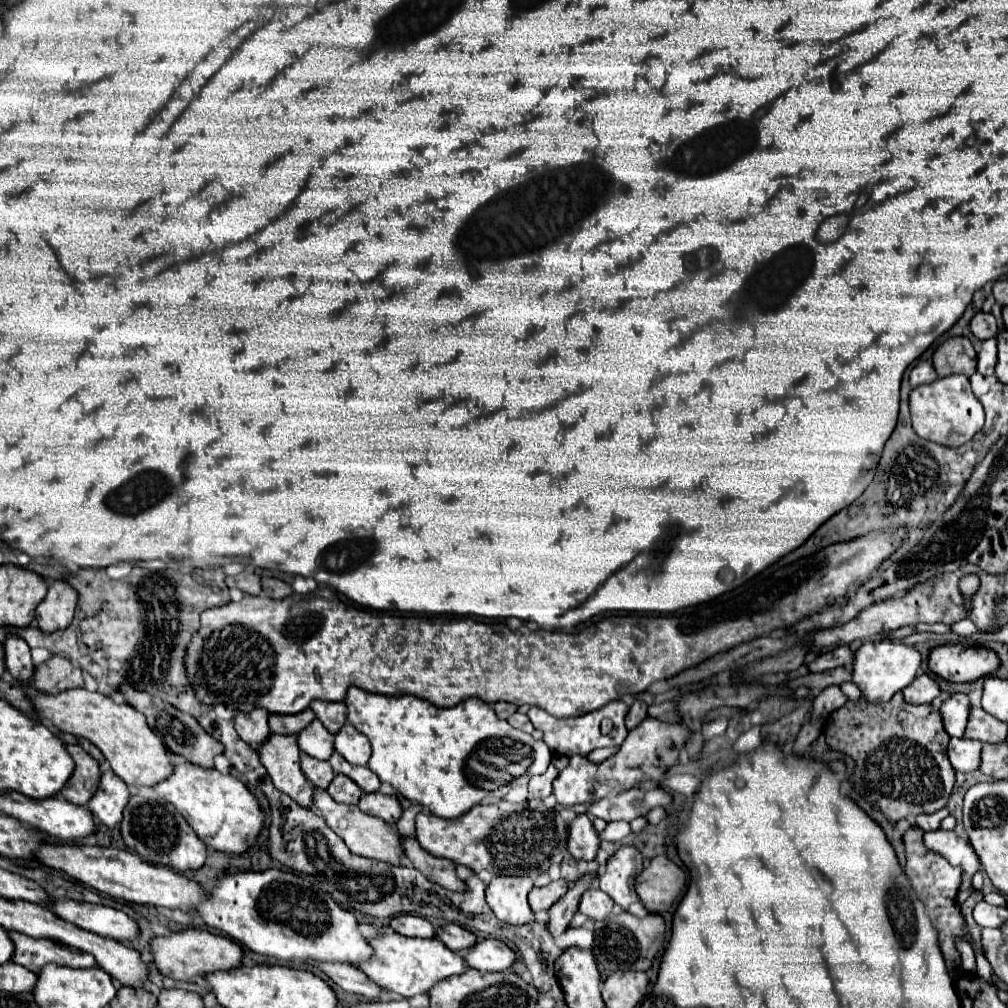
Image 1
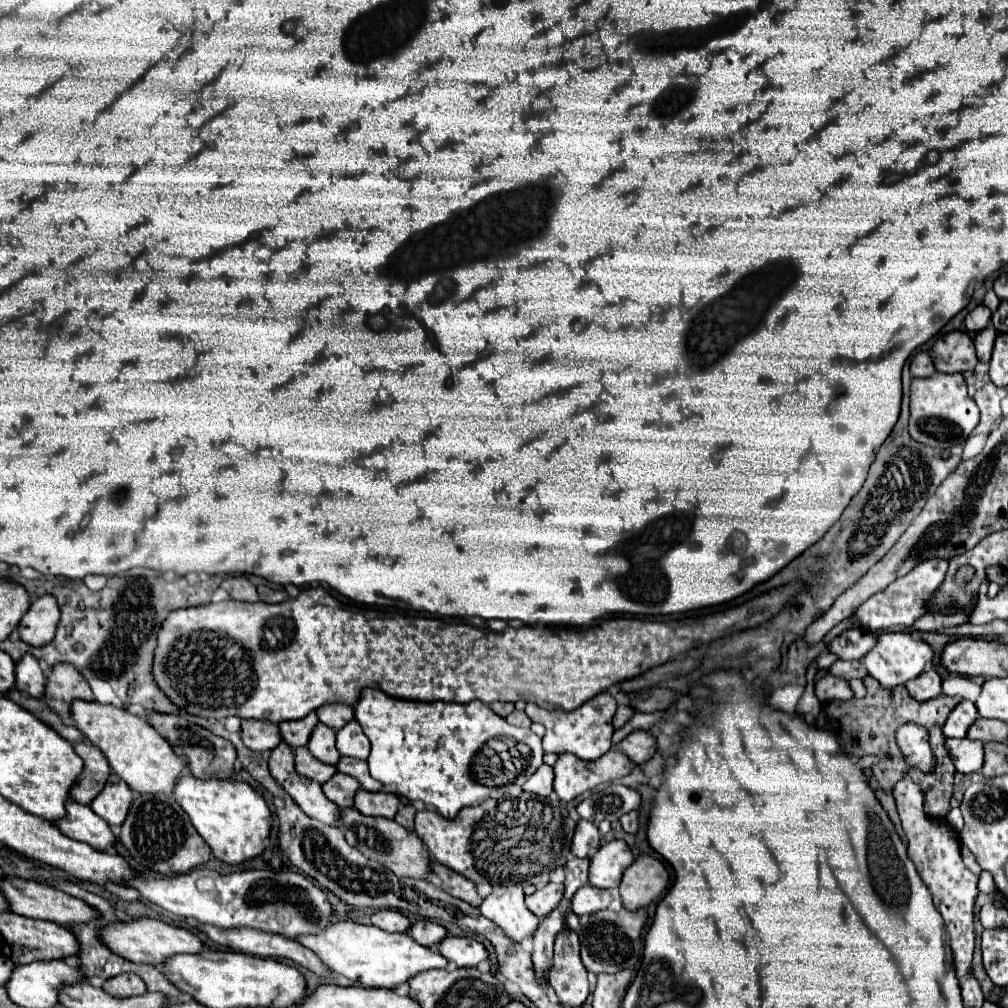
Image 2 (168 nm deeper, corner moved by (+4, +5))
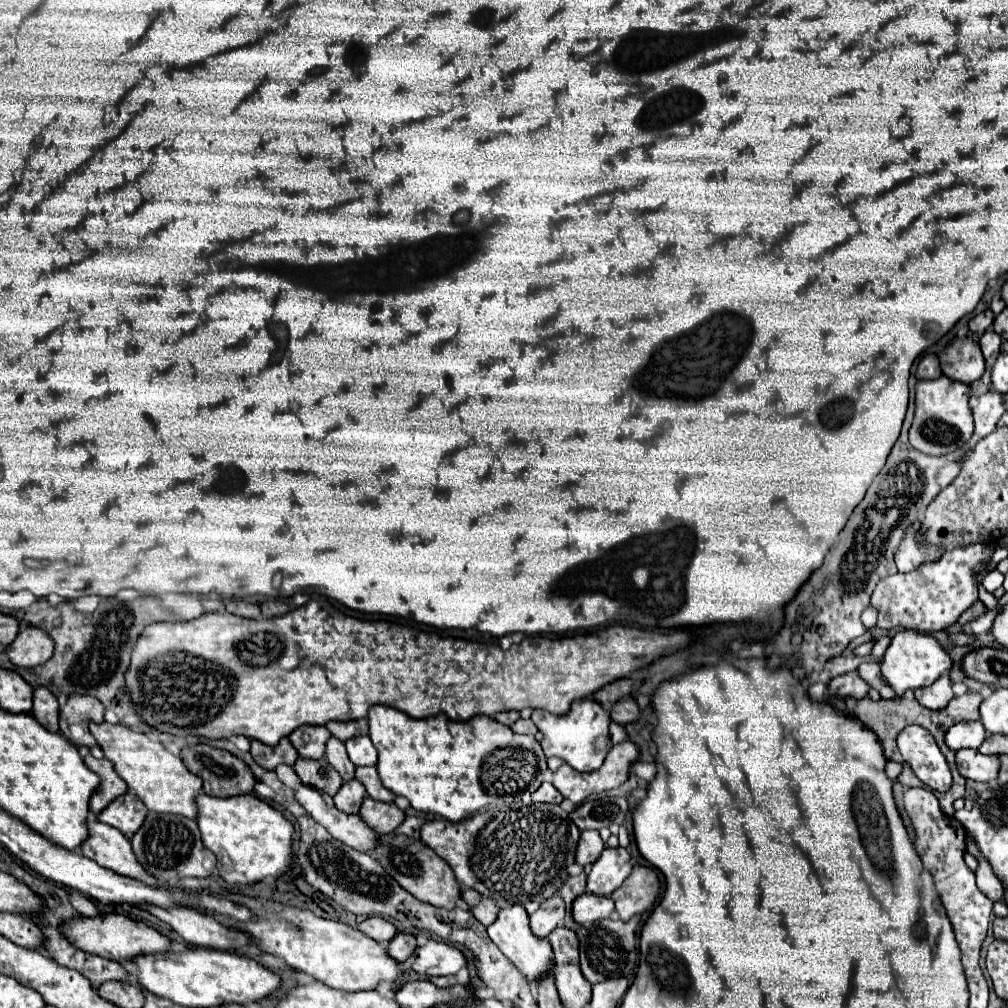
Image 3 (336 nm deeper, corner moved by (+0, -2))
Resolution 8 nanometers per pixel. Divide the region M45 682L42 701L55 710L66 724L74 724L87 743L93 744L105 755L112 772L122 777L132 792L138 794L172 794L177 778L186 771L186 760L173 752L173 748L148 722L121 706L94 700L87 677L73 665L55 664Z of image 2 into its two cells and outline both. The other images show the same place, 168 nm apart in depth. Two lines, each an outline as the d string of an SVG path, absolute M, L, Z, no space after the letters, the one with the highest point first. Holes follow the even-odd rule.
M55 664L50 668L51 673L45 682L42 701L55 710L61 720L72 724L70 719L70 704L75 699L84 701L94 700L94 694L88 684L87 677L82 676L73 665Z
M75 699L70 704L70 719L87 743L103 752L112 772L122 777L134 793L172 794L177 778L186 771L186 760L173 752L152 725L121 706Z

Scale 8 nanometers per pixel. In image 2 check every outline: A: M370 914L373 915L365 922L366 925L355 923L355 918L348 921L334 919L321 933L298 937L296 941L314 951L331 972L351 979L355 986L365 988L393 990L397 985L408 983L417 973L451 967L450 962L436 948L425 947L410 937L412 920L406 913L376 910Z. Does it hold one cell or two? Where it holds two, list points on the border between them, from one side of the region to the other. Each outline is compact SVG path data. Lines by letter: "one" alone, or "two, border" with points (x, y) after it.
A: two, border (367, 922), (389, 932), (408, 932)

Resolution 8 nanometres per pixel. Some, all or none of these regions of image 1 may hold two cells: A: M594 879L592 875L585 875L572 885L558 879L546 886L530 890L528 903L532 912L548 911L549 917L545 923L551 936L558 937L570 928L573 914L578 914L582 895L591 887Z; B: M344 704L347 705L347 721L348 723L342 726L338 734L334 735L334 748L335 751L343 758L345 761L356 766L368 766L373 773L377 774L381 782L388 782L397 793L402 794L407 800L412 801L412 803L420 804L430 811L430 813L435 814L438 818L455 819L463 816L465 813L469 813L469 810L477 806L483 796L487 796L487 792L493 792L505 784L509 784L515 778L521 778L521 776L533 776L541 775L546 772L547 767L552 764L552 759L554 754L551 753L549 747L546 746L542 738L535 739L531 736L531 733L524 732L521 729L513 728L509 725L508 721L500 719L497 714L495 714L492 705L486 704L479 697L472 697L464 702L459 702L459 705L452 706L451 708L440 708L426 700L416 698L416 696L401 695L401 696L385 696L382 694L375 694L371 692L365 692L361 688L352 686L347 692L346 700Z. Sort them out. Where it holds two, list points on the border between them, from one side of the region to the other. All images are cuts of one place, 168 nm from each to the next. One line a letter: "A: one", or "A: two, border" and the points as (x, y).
A: two, border (571, 885), (560, 898), (547, 910)
B: two, border (348, 723), (358, 729), (371, 746), (368, 765)

